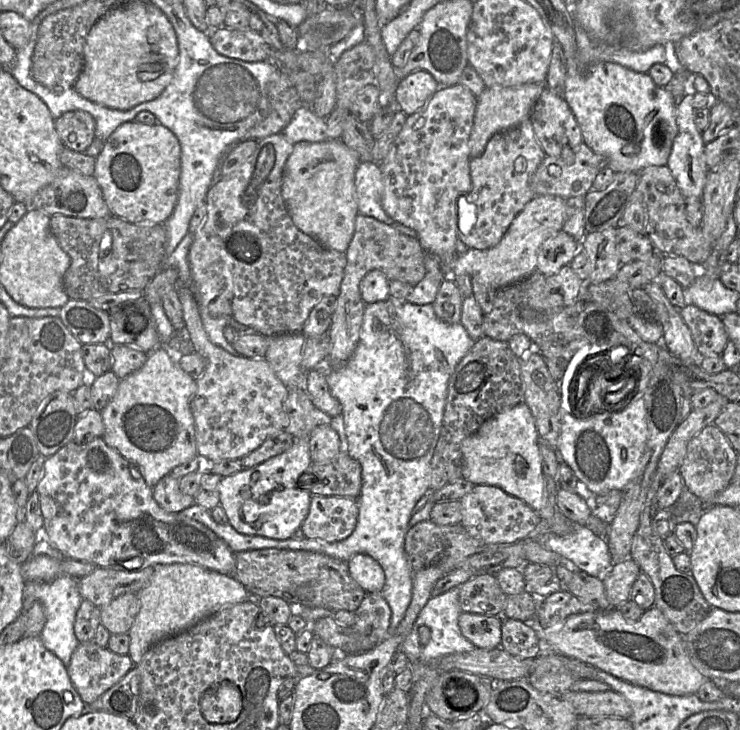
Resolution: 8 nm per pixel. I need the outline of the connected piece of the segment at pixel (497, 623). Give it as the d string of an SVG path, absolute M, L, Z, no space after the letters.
M461 612L459 627L470 642L477 648L494 649L501 645L502 616L486 616Z

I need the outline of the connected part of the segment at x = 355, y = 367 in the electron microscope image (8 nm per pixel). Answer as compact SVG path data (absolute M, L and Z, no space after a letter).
M389 296L385 300L365 305L360 338L353 355L343 365L324 371L332 395L342 406L348 442L347 453L357 460L362 468L362 486L357 498L357 525L346 539L339 542L308 538L276 540L241 534L230 523L215 522L210 511L198 504L182 510L181 514L207 526L223 539L234 553L265 548L306 550L347 562L355 554L368 554L384 570L385 584L381 593L391 609L389 634L392 633L403 619L412 599L413 573L404 550L405 535L410 528L409 521L417 502L426 493L431 492L430 462L440 437L449 379L474 343L461 323L448 324L440 321L432 303L418 305Z

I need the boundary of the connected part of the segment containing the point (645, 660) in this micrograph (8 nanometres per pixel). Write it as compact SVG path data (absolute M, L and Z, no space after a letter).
M655 606L637 621L628 621L617 608L573 614L540 633L543 644L554 651L653 691L674 696L696 694L709 680L691 663L682 635Z

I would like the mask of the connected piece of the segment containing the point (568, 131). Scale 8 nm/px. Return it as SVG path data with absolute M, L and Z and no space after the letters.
M547 87L534 104L530 120L546 155L561 157L564 147L574 150L583 142L581 129L567 102Z

